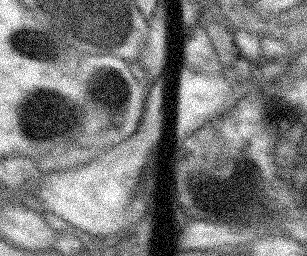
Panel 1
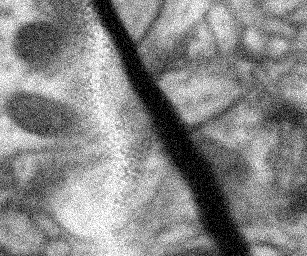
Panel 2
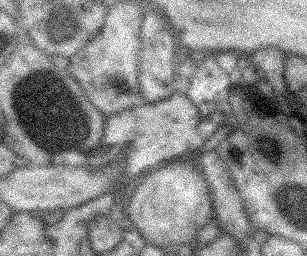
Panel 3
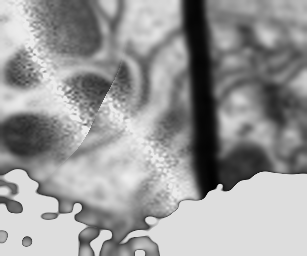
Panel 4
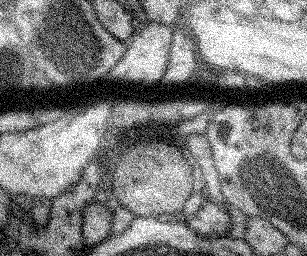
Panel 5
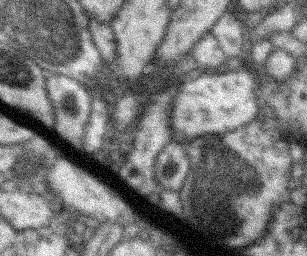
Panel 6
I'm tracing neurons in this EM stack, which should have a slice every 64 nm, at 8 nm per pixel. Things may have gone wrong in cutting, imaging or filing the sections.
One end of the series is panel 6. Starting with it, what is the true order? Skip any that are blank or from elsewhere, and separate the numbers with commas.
6, 2, 1, 4, 5, 3

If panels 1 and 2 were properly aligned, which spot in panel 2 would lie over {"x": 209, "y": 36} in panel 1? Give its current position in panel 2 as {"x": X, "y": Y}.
{"x": 214, "y": 36}

